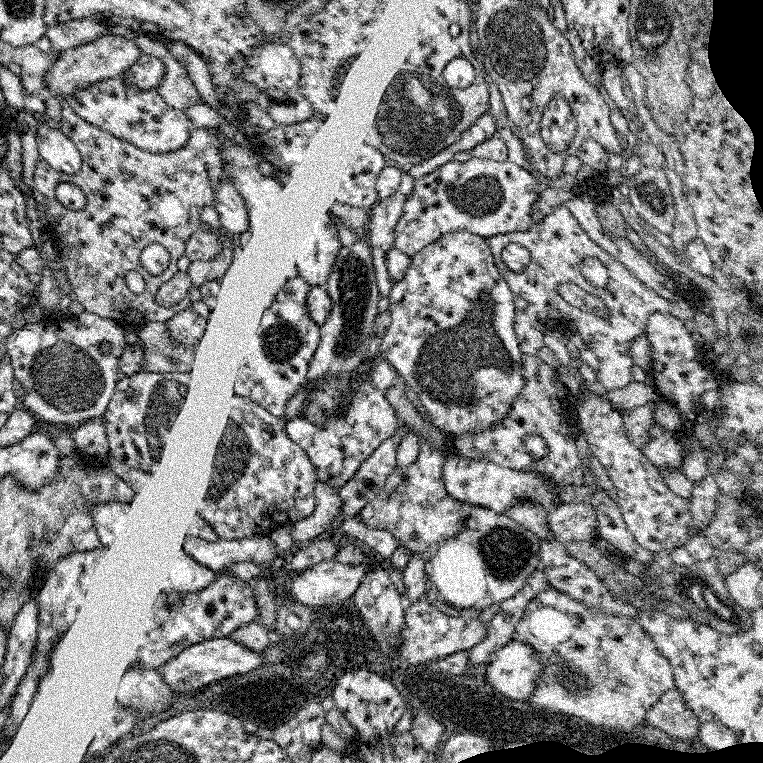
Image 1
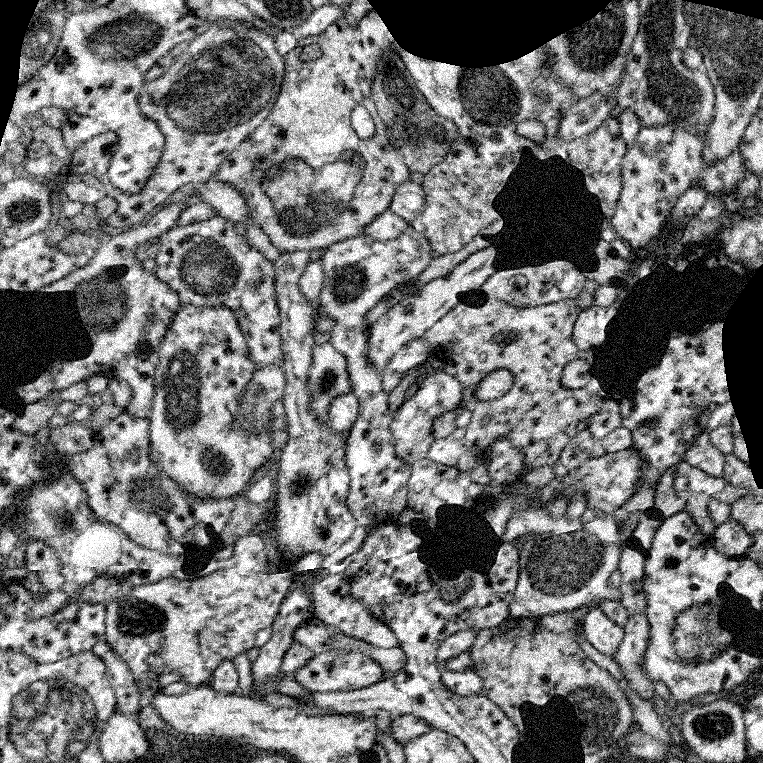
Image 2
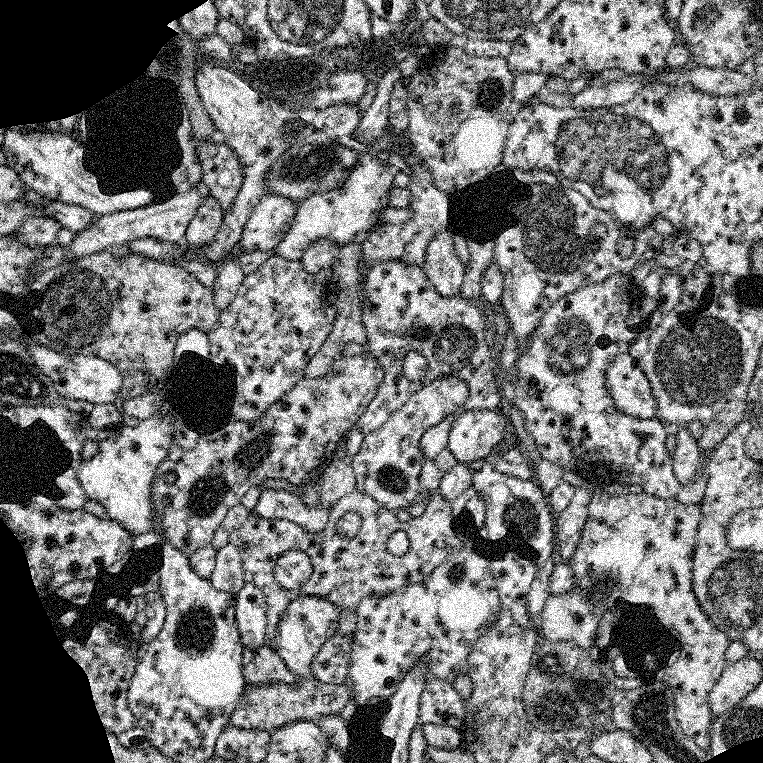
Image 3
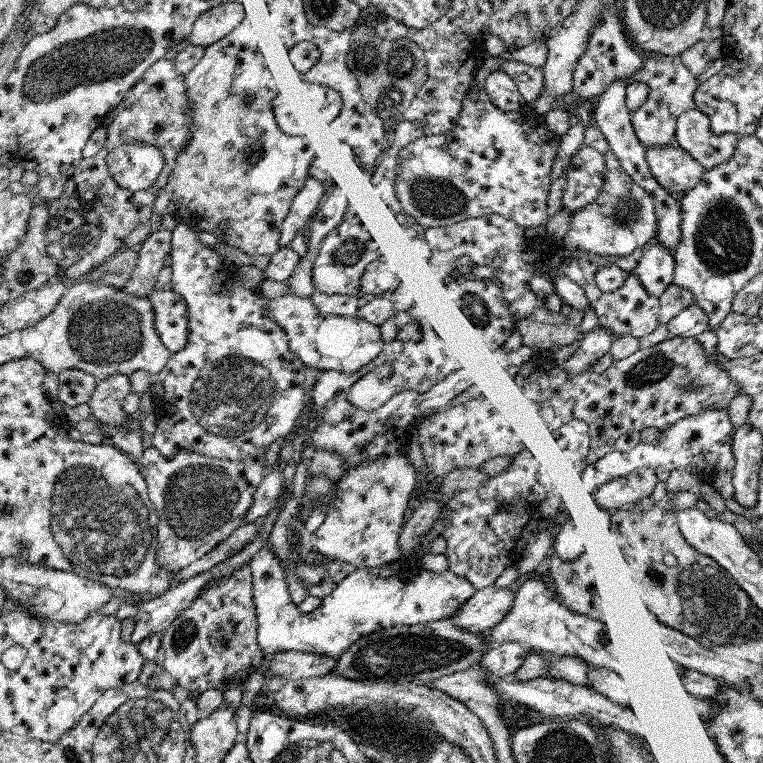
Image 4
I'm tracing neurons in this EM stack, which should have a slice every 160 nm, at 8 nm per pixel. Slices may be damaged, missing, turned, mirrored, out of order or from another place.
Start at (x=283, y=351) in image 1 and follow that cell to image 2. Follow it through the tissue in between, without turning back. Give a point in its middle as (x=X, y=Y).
(x=363, y=271)

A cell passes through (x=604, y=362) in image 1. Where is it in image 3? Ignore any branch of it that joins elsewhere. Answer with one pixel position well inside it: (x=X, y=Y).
(x=694, y=362)

